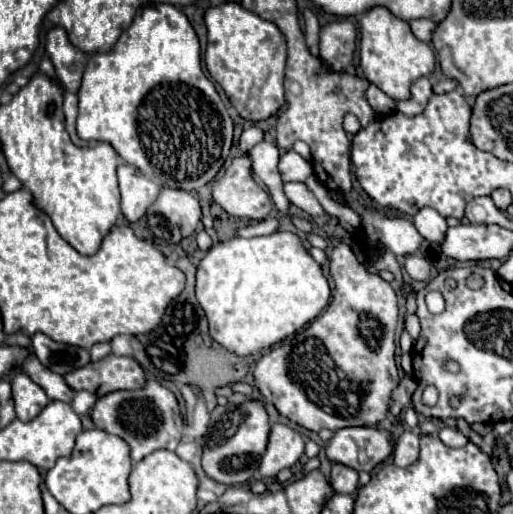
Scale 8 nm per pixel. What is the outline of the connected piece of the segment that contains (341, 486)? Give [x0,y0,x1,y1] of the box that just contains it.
[331,464,359,494]

